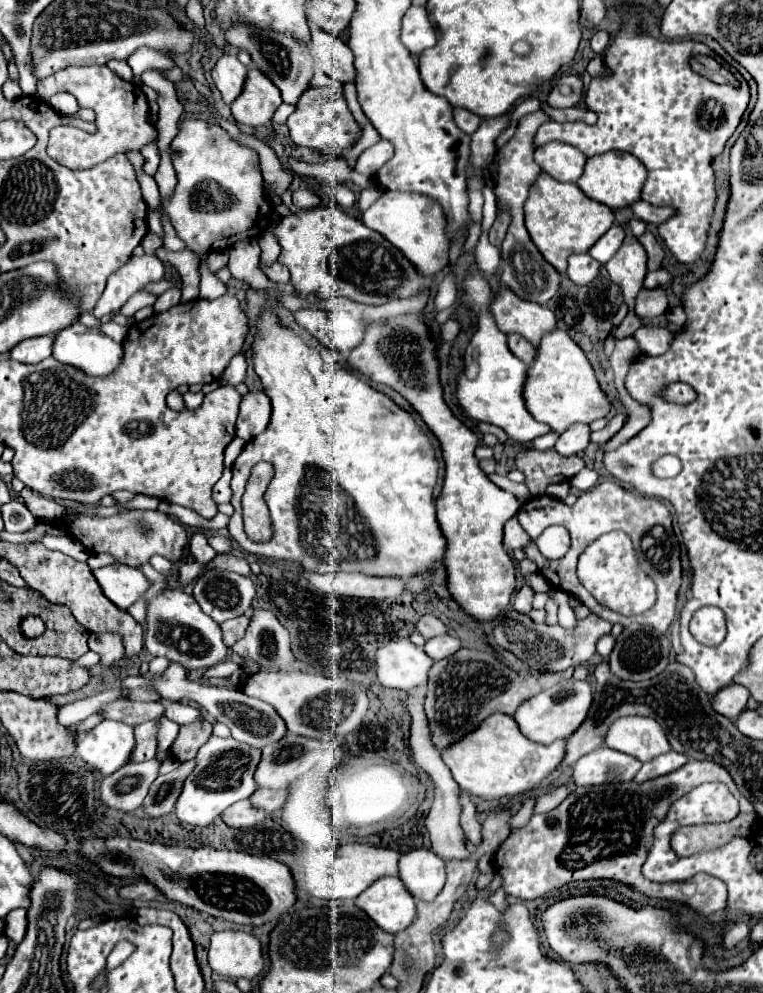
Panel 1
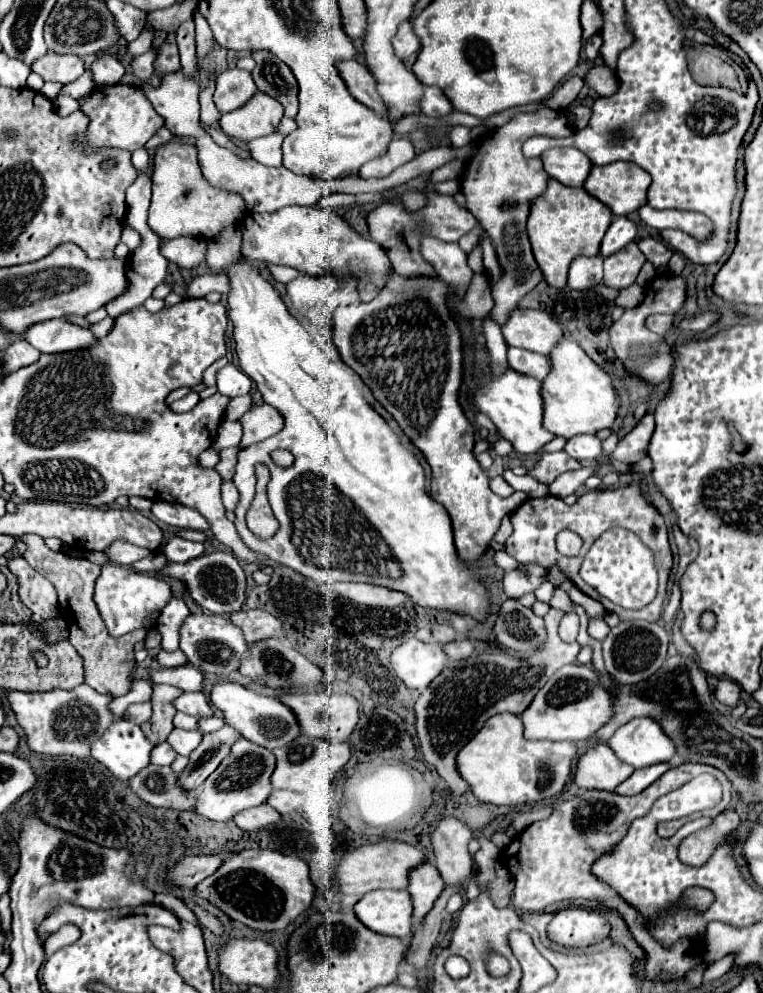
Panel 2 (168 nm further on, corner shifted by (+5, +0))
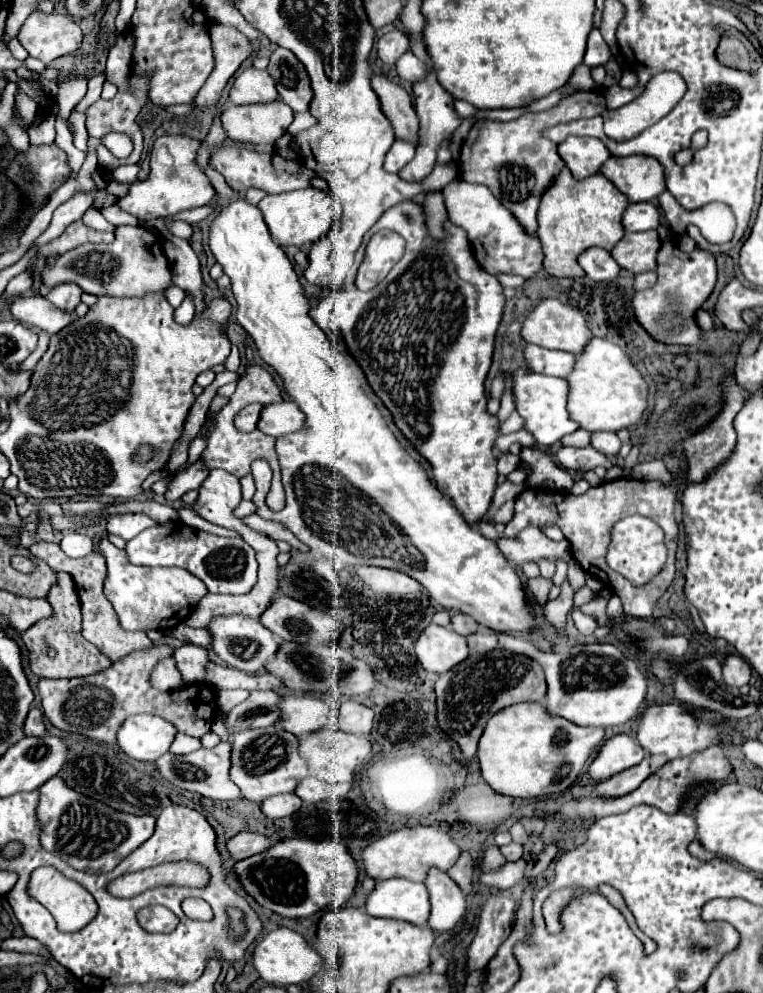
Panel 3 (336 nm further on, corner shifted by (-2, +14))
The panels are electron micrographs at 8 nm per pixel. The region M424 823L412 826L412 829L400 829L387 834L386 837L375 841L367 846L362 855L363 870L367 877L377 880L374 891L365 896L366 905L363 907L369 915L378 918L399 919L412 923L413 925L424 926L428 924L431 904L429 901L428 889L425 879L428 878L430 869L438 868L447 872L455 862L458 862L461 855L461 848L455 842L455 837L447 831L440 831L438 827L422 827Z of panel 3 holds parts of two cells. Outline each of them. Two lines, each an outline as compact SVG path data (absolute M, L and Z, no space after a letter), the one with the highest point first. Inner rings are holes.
M424 823L412 826L412 829L400 829L367 846L362 855L363 870L367 877L375 880L404 878L413 882L425 882L430 869L438 868L447 872L461 855L461 848L455 837L438 827L422 827Z
M404 878L383 879L377 880L373 890L369 895L365 896L368 901L366 901L366 905L363 904L365 911L369 915L378 918L399 919L418 926L428 924L431 904L425 882L413 882Z

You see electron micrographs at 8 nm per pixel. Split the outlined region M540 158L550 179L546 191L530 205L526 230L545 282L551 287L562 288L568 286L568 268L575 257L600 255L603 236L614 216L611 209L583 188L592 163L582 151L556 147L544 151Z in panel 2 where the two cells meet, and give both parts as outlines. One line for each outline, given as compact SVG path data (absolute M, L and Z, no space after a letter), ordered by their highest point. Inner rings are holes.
M552 148L544 151L540 158L549 177L568 187L583 188L592 170L587 155L574 148Z
M550 178L546 191L530 205L526 230L533 255L543 278L555 288L568 286L568 268L577 256L600 255L600 245L614 219L611 209L595 199L585 188L568 187Z

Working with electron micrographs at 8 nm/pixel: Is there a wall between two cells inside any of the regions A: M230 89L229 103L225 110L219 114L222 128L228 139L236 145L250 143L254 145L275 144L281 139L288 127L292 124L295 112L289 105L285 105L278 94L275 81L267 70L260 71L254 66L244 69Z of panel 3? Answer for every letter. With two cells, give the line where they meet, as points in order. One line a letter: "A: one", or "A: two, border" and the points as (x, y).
A: two, border (280, 100), (253, 104), (229, 103)

